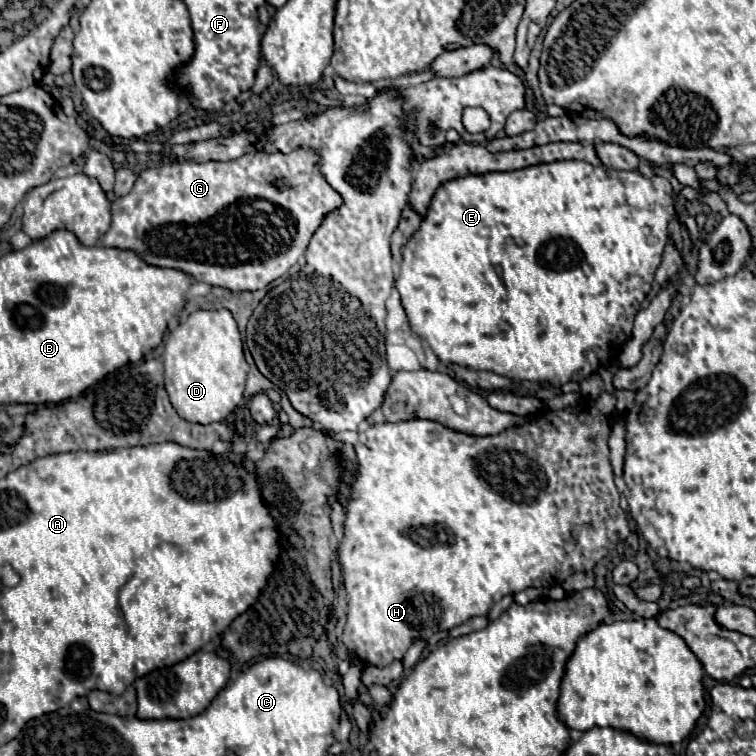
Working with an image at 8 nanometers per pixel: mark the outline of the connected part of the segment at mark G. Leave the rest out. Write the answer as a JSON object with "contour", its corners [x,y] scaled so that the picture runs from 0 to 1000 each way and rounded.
{"contour":[[[396,196],[388,198],[385,204],[356,204],[356,201],[329,201],[321,204],[313,212],[300,212],[300,214],[271,214],[271,217],[258,217],[258,214],[229,214],[229,212],[218,212],[205,222],[194,222],[189,225],[181,238],[179,246],[173,249],[173,254],[163,262],[155,262],[147,270],[147,302],[144,307],[134,315],[136,325],[149,325],[149,328],[160,328],[160,331],[176,331],[184,336],[184,341],[192,349],[200,352],[210,352],[210,354],[231,354],[239,357],[250,365],[255,365],[261,373],[271,373],[279,378],[295,378],[303,384],[345,384],[351,381],[356,373],[366,370],[369,365],[374,365],[388,349],[393,349],[393,344],[403,336],[406,323],[414,312],[414,307],[422,302],[427,286],[433,286],[438,278],[443,278],[446,272],[451,272],[451,262],[448,257],[430,241],[430,235],[425,233],[422,222],[419,222],[419,206],[411,198]]]}

